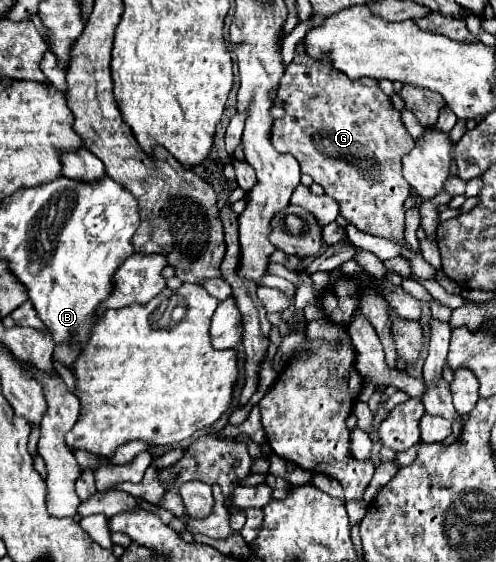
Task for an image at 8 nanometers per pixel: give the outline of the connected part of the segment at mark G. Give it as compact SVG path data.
M297 53L295 59L287 65L287 71L281 79L281 87L277 91L279 99L285 101L285 117L277 119L271 129L273 147L279 153L291 153L299 165L301 173L313 177L327 195L331 195L339 203L341 215L351 221L359 231L371 233L377 237L395 239L401 245L401 257L409 259L411 270L430 270L430 279L435 276L435 269L421 257L411 253L403 243L405 229L405 199L409 197L411 187L401 173L401 157L411 151L415 145L407 127L401 121L401 113L393 107L391 99L381 91L375 79L357 79L351 81L335 67L327 67L327 63L315 63L307 53Z

